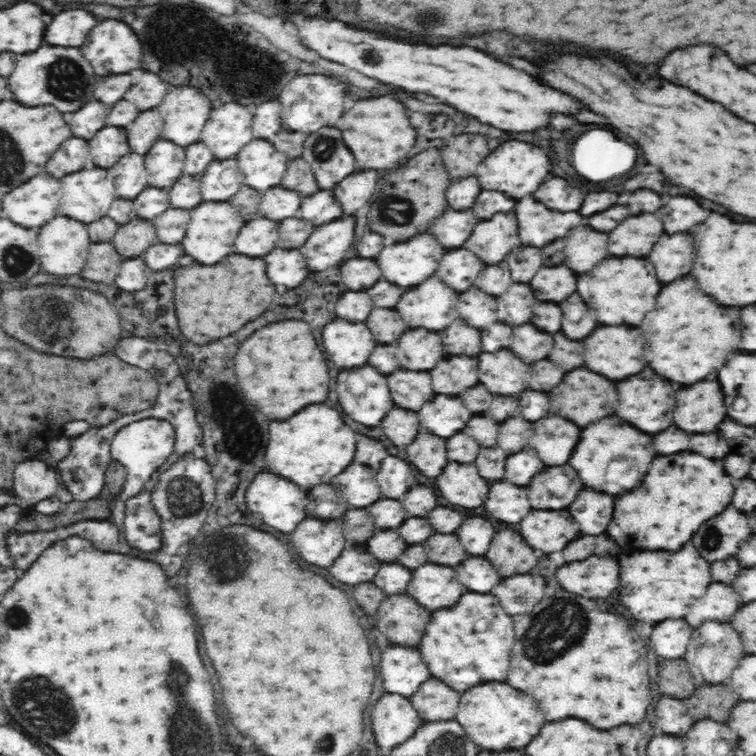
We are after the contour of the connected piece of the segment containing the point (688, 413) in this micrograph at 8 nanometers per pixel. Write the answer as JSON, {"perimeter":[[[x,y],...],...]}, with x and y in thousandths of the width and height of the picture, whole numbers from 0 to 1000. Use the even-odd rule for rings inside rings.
{"perimeter":[[[931,503],[894,519],[892,558],[907,571],[944,571],[960,553],[950,505]]]}

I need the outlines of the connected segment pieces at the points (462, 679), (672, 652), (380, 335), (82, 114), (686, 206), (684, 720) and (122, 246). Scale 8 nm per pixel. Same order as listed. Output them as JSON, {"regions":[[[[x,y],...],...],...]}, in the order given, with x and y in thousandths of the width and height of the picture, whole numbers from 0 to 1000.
{"regions":[[[[619,783],[595,807],[579,807],[563,828],[556,865],[571,889],[595,910],[614,915],[638,902],[667,902],[675,884],[675,857],[680,852],[677,817],[664,807],[651,786]]],[[[876,820],[862,833],[860,857],[876,870],[902,870],[913,841],[915,831],[905,820]]],[[[495,407],[484,423],[484,431],[492,437],[495,447],[505,455],[526,450],[534,442],[534,437],[540,437],[534,426],[526,421],[526,413],[513,407]]],[[[119,135],[101,148],[85,151],[85,156],[101,183],[119,185],[135,167],[140,167],[140,146],[143,143],[135,135]]],[[[892,259],[884,265],[878,275],[873,275],[870,288],[878,294],[878,304],[884,310],[894,307],[907,307],[913,299],[926,296],[937,288],[939,278],[929,275],[921,265],[905,262],[905,259]]],[[[876,921],[870,926],[868,950],[873,952],[873,963],[881,971],[894,971],[894,974],[905,974],[910,963],[919,956],[905,929],[897,923],[884,923],[884,921]]],[[[175,291],[164,299],[156,302],[156,307],[148,315],[148,323],[153,333],[164,341],[183,339],[196,331],[201,323],[206,323],[206,310],[204,310],[204,296],[196,291]]]]}

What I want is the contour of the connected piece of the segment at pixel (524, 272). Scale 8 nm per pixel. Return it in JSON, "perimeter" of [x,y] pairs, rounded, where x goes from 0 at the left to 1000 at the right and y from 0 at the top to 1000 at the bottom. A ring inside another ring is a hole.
{"perimeter":[[[704,325],[683,328],[669,339],[680,373],[701,373],[706,368],[706,362],[712,360],[712,354],[717,352],[717,344],[720,344],[717,331],[704,328]]]}

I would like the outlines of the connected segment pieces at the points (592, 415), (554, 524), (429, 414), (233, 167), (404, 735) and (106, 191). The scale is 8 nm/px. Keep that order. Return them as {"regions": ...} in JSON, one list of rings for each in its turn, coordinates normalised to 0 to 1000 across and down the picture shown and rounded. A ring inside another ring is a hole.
{"regions":[[[[762,487],[757,492],[751,492],[743,505],[725,519],[735,545],[751,556],[757,556],[765,563],[780,561],[780,558],[791,558],[799,550],[812,548],[812,532],[815,532],[815,511],[804,503],[796,500],[794,495],[786,495],[775,487]],[[804,519],[804,521],[802,521]]],[[[704,675],[685,690],[685,704],[701,722],[725,733],[746,728],[765,709],[765,696],[751,675]]],[[[577,521],[571,529],[566,529],[558,542],[553,545],[558,563],[577,577],[595,579],[606,574],[616,558],[622,556],[624,545],[616,542],[608,526],[595,526],[587,521]]],[[[283,212],[272,228],[265,233],[267,262],[278,267],[296,267],[307,257],[312,257],[323,243],[315,235],[312,212]]],[[[508,918],[492,939],[492,966],[497,987],[524,989],[545,975],[558,960],[558,952],[540,923],[526,918]]],[[[138,222],[106,225],[79,241],[79,283],[111,296],[140,286],[151,262],[156,262],[151,259],[151,241]]]]}

